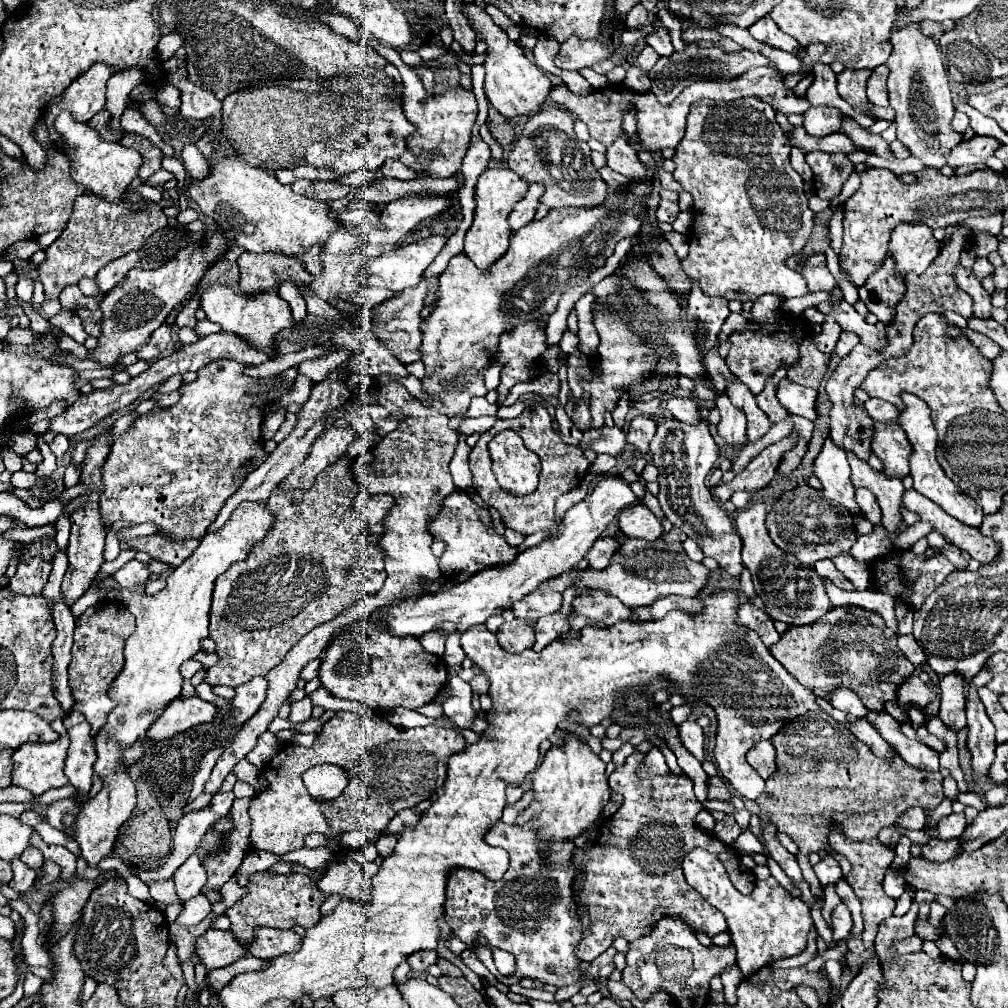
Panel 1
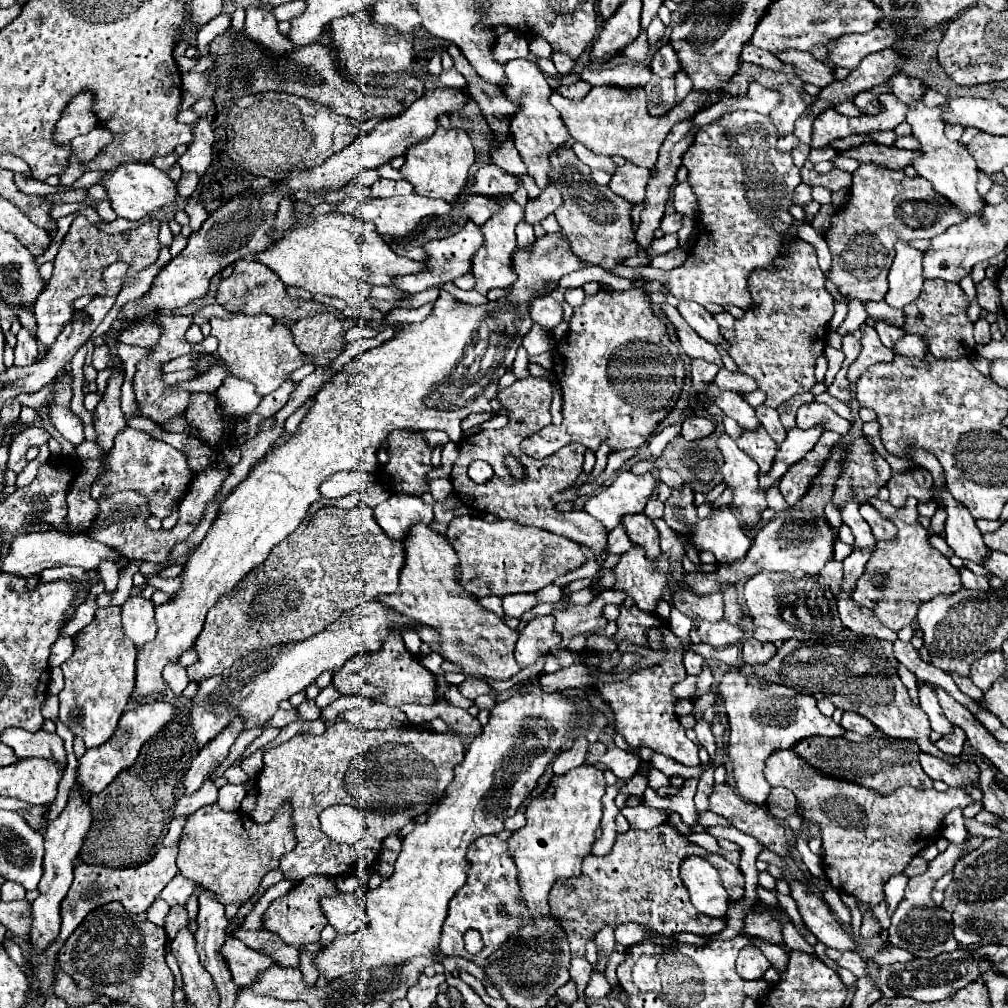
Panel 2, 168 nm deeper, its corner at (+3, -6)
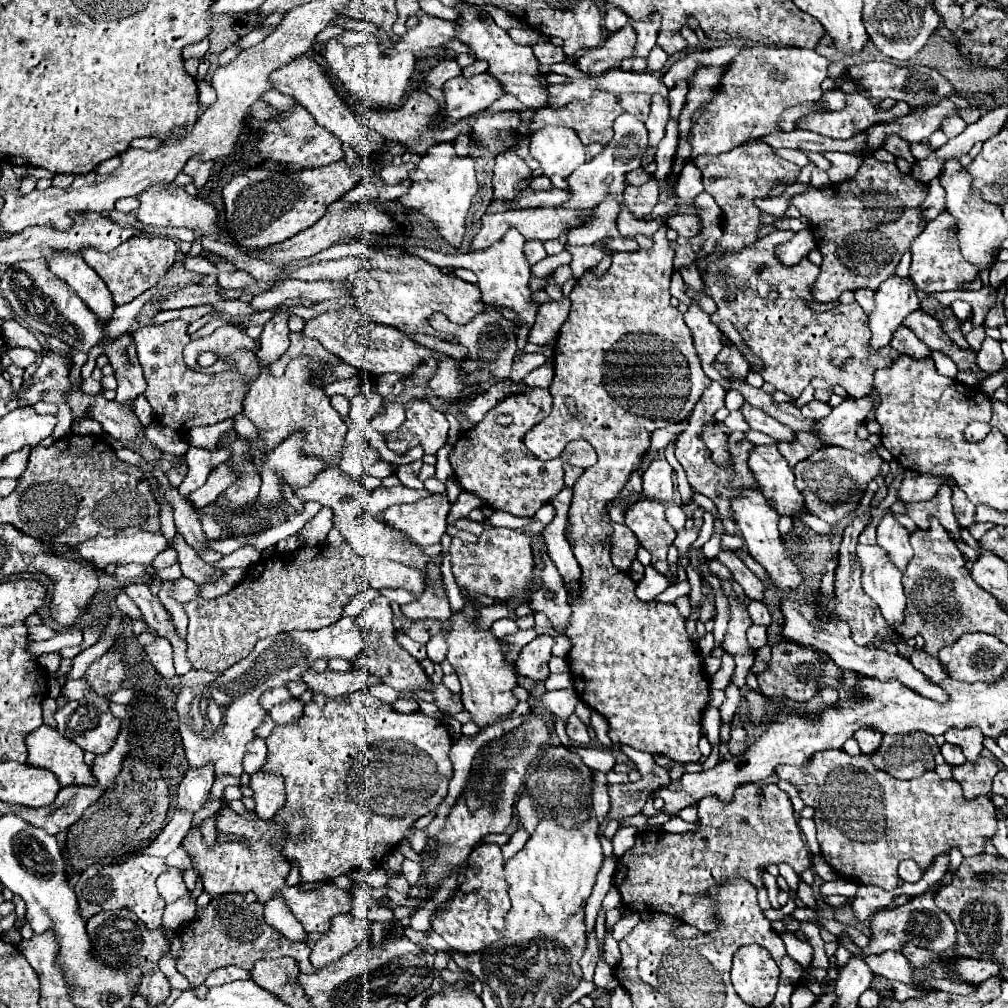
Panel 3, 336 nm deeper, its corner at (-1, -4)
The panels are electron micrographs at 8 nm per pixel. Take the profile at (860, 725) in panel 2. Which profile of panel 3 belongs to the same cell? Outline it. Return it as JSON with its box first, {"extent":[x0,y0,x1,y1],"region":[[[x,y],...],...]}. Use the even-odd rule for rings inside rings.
{"extent":[854,728,882,754],"region":[[[866,728],[862,732],[858,732],[858,736],[854,736],[862,754],[874,754],[880,744],[882,744],[882,736],[878,736],[878,732],[866,732]]]}

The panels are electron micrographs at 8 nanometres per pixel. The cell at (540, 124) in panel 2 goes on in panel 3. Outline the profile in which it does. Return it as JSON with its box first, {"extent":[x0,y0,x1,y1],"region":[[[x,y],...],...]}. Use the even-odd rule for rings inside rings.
{"extent":[530,128,588,188],"region":[[[542,128],[530,134],[530,154],[536,158],[544,174],[556,188],[568,188],[566,178],[584,162],[588,162],[586,146],[572,128]]]}

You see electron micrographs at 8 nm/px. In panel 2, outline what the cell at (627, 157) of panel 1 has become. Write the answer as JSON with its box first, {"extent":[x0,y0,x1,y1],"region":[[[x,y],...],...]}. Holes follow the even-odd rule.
{"extent":[608,162,650,204],"region":[[[626,162],[616,168],[608,186],[614,194],[626,198],[632,204],[638,204],[644,200],[648,178],[650,178],[650,172],[646,168],[640,168],[640,166]]]}

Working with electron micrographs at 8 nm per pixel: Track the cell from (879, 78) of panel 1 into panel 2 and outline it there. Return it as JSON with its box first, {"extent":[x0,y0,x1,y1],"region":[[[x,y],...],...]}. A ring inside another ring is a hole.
{"extent":[854,86,892,116],"region":[[[876,86],[876,88],[872,88],[872,90],[868,90],[868,92],[862,92],[862,94],[856,94],[854,96],[854,104],[862,110],[862,112],[866,112],[866,114],[870,114],[870,116],[876,116],[876,114],[880,114],[882,112],[882,102],[880,102],[880,96],[882,94],[892,94],[892,90],[890,90],[890,86]]]}

